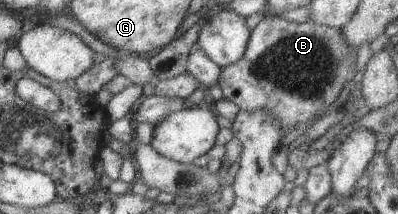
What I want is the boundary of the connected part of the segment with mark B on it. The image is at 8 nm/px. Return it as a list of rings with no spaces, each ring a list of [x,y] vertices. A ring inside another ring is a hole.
[[[263,16],[250,30],[245,50],[239,60],[220,67],[217,83],[223,98],[236,104],[239,109],[265,109],[280,124],[284,134],[287,134],[297,124],[312,119],[317,110],[320,113],[317,119],[337,110],[338,96],[342,95],[341,90],[344,90],[342,86],[354,75],[355,51],[350,51],[339,29],[318,25],[309,20],[306,23],[294,23],[279,17]]]

